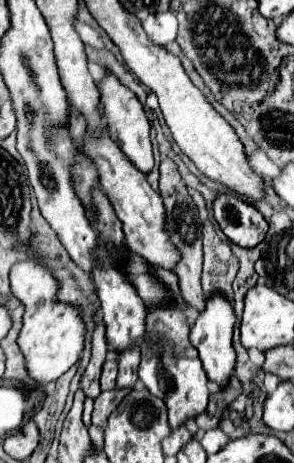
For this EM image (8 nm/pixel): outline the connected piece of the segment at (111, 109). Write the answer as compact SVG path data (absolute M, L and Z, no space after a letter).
M105 70L105 76L97 82L97 88L101 92L101 106L103 106L103 116L107 120L109 126L109 134L111 138L121 146L121 150L129 156L129 160L141 170L141 172L149 172L153 168L153 152L151 152L151 140L149 140L149 120L147 114L143 110L143 104L139 102L139 98L119 82L119 78L111 72Z

